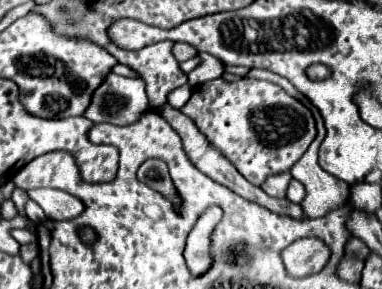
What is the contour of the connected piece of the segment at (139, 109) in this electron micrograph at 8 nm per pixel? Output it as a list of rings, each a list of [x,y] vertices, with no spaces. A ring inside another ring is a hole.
[[[108,74],[106,80],[94,90],[90,108],[86,108],[84,118],[92,122],[124,126],[136,122],[146,110],[150,110],[150,106],[142,79]]]

